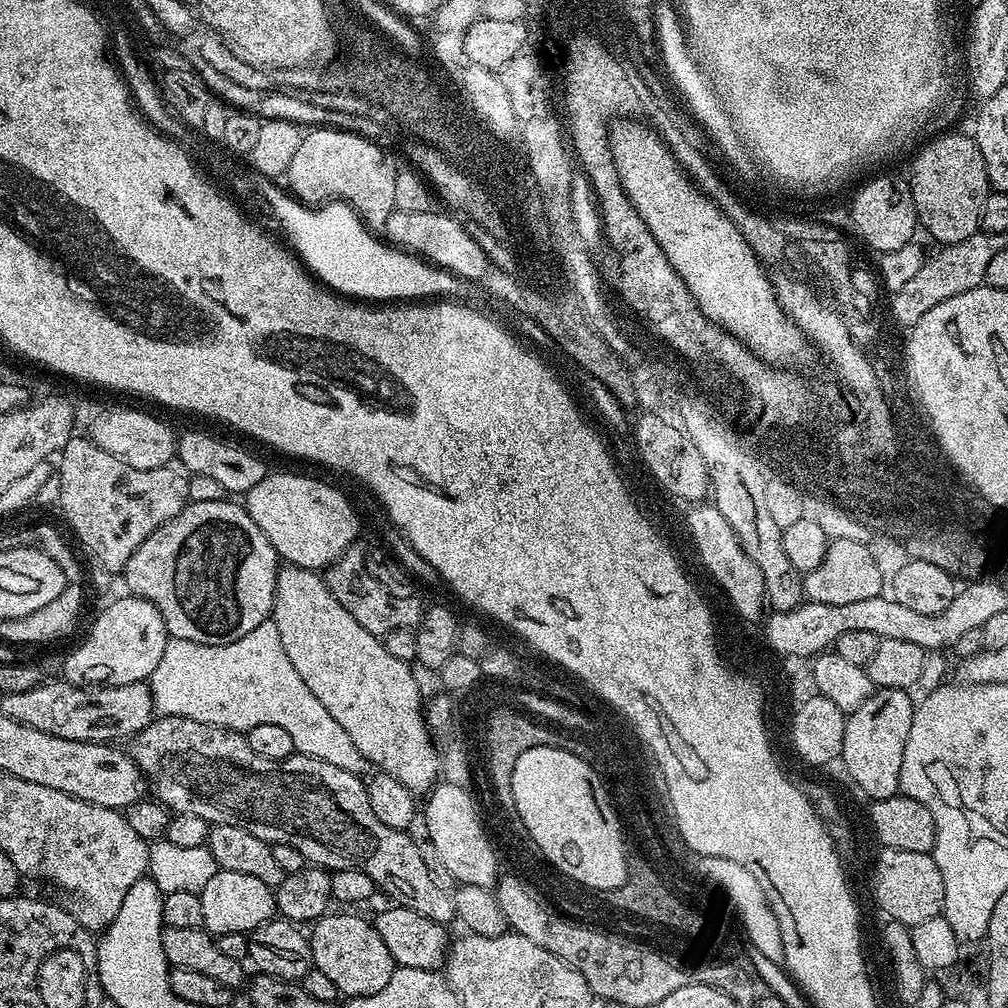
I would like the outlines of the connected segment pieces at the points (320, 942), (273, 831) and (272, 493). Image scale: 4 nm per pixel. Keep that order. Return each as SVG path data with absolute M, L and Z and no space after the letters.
M340 910L337 916L325 914L311 925L310 939L313 952L313 965L322 974L327 974L334 982L337 993L345 997L369 996L378 994L386 982L390 982L392 972L398 966L392 960L386 942L378 934L375 923L363 920L360 916L351 916L351 911Z
M160 716L153 719L151 724L147 724L138 735L131 737L130 755L136 765L140 767L140 773L143 774L147 787L150 789L151 795L159 800L165 808L176 814L198 814L198 818L208 821L209 825L229 824L230 826L242 826L246 830L250 830L258 838L262 838L270 845L284 845L293 847L300 851L305 861L309 865L318 868L327 868L329 870L339 870L341 868L353 868L354 870L362 870L362 874L366 874L376 884L377 889L381 893L385 892L388 896L393 896L397 905L412 908L418 914L422 914L426 918L430 918L434 922L448 926L456 920L456 911L454 910L454 902L452 901L452 892L439 885L432 872L427 869L426 862L420 853L421 845L415 843L408 837L407 831L391 828L386 826L386 822L378 822L378 814L374 814L374 809L370 806L370 798L368 797L368 789L365 781L361 777L355 776L353 773L347 773L338 766L332 766L328 762L320 761L318 758L293 754L284 760L271 760L270 758L262 758L262 754L254 754L253 748L250 746L247 735L243 732L233 732L231 728L219 728L213 724L206 722L194 722L194 718L186 718L185 716Z
M269 471L254 486L242 500L243 507L248 509L250 518L270 538L270 546L274 546L277 557L281 561L296 564L299 568L311 568L324 570L345 555L351 549L352 544L361 535L360 520L352 509L352 504L332 484L324 480L315 480L312 476L299 476L296 472L272 472Z

